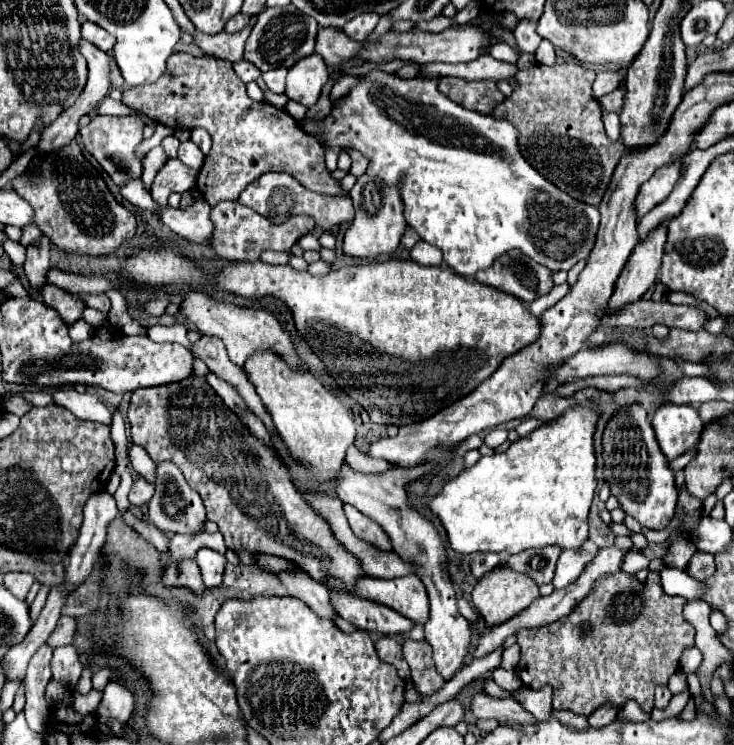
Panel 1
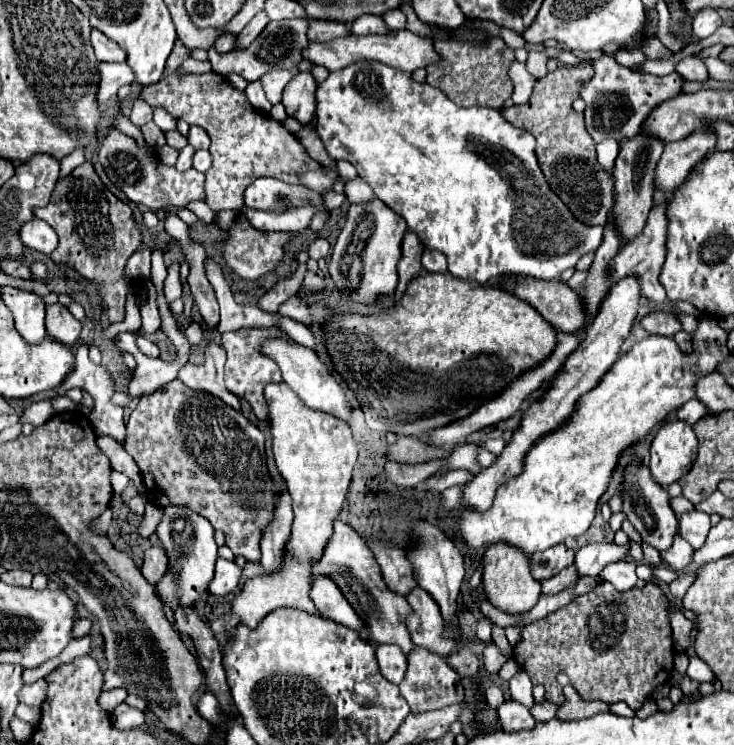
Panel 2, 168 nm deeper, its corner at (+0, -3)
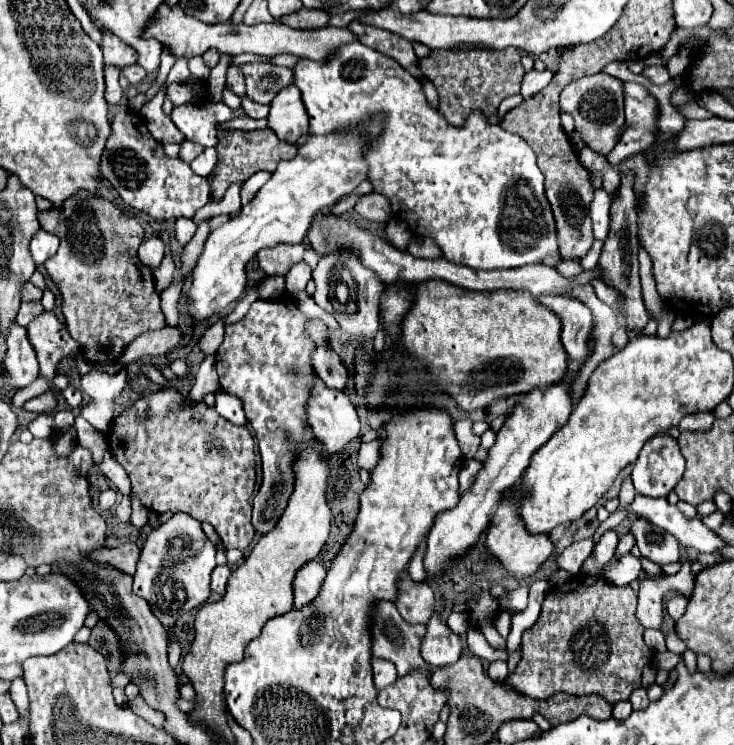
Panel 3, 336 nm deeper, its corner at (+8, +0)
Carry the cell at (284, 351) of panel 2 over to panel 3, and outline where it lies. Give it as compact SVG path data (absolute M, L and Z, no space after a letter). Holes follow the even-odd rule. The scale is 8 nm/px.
M312 375L312 389L310 389L310 399L306 403L306 413L308 413L308 423L314 431L314 437L322 441L326 451L332 455L342 451L360 433L360 419L356 415L356 407L352 405L350 397L342 391L326 387L318 375Z

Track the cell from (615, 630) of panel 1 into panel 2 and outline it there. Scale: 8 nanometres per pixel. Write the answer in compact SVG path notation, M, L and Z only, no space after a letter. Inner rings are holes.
M600 582L576 602L522 626L520 636L514 648L516 662L534 686L544 686L546 700L556 706L566 700L556 680L558 672L568 676L572 688L586 702L626 702L632 710L638 710L674 670L670 600L658 582L648 582L644 588L634 586L626 592L616 590L610 582Z

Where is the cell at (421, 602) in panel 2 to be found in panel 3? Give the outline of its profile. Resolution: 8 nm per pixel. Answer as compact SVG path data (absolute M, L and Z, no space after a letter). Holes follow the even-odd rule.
M434 613L430 623L426 625L428 633L422 641L422 657L432 667L446 667L460 659L462 643L460 637L454 635L448 625L440 621L440 617Z

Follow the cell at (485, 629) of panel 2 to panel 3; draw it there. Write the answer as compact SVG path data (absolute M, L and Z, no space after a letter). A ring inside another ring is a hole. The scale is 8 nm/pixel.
M468 629L468 649L470 649L476 657L486 659L486 661L498 661L498 659L506 661L506 659L508 659L506 649L504 649L504 651L494 651L494 649L488 645L488 641L482 637L482 633L476 631L476 629Z

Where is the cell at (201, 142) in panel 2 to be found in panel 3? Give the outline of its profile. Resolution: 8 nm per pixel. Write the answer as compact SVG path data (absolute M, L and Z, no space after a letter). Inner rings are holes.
M204 101L202 105L180 105L174 107L170 117L174 125L186 135L188 141L202 143L204 147L214 147L218 143L216 125L244 115L244 109L232 111L224 103Z

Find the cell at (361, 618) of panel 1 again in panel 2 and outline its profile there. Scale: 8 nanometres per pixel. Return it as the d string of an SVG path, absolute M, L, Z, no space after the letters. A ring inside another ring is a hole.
M316 578L310 590L310 598L314 598L314 604L318 604L318 610L324 618L330 618L338 624L344 624L356 632L366 630L366 622L352 610L350 602L344 598L344 594L330 582L330 578Z

